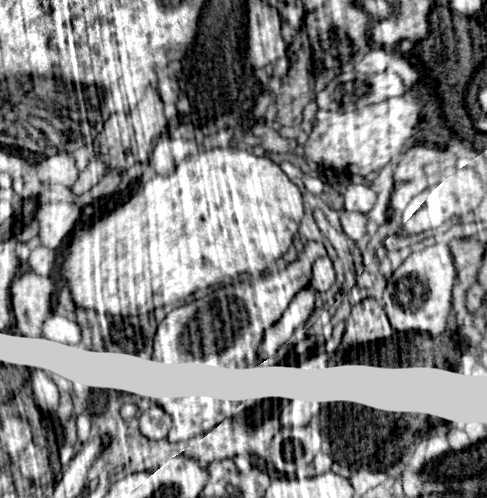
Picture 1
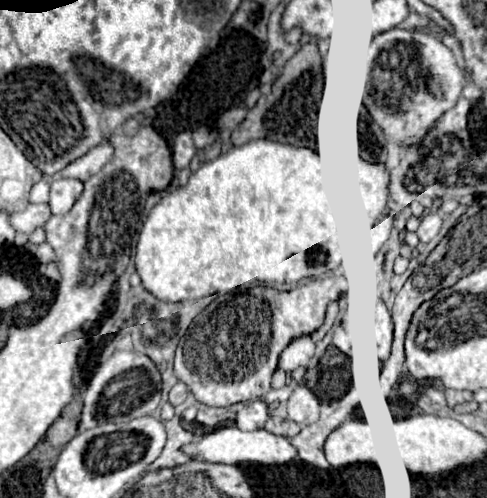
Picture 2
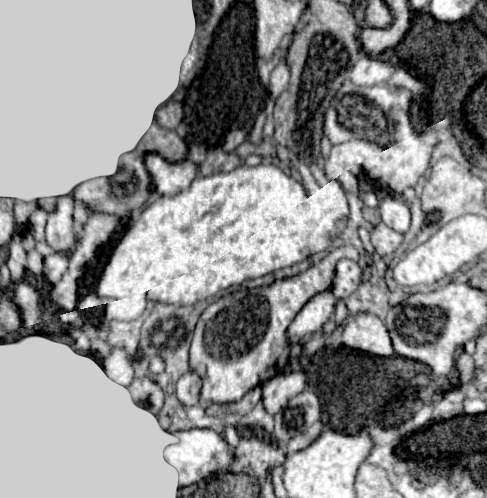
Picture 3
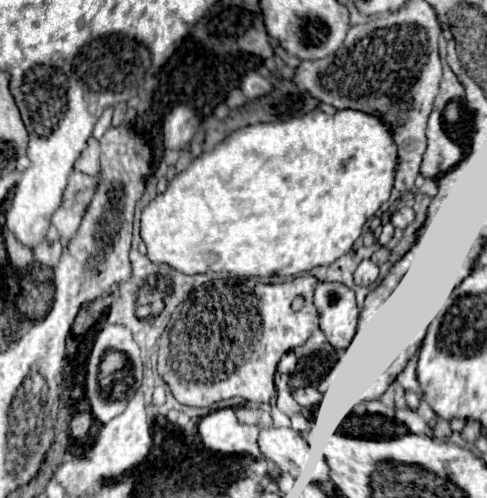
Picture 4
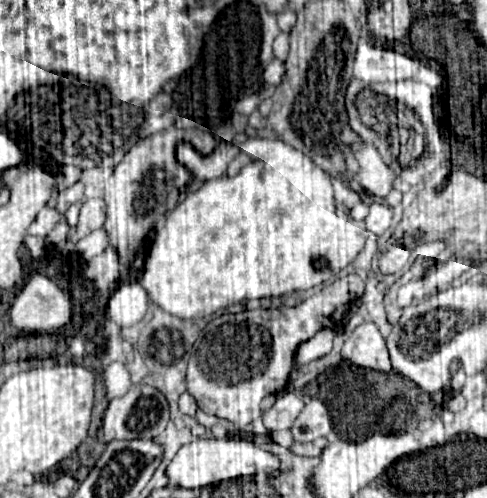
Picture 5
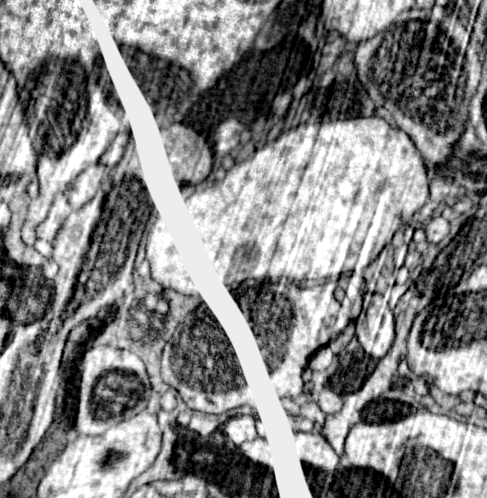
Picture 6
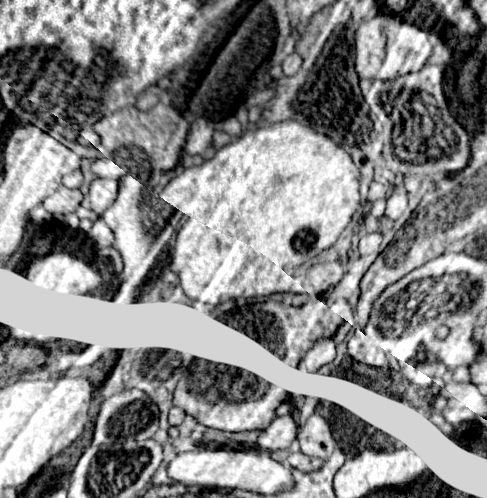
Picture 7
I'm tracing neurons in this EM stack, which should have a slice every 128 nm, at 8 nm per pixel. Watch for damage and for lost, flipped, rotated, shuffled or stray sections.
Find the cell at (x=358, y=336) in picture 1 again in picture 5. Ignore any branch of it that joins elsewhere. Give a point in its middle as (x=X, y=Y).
(x=366, y=348)

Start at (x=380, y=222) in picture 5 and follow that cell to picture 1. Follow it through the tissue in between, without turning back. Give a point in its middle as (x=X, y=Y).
(x=359, y=198)

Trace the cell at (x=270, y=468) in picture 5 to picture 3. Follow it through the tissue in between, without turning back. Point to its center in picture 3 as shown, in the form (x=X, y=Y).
(x=180, y=459)

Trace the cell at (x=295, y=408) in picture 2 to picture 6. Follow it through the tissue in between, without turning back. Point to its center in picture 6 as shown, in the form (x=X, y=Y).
(x=330, y=403)

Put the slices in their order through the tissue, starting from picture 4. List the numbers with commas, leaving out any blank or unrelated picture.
4, 6, 2, 7, 5, 3, 1

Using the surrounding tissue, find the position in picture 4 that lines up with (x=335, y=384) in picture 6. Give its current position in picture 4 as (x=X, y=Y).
(x=297, y=381)

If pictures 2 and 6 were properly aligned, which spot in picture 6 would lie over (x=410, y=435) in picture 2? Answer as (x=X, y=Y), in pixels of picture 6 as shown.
(x=405, y=434)

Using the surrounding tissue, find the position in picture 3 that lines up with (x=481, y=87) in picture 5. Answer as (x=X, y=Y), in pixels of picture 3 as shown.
(x=474, y=90)

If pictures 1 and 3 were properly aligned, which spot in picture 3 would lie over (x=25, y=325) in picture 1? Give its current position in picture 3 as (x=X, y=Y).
(x=76, y=325)

